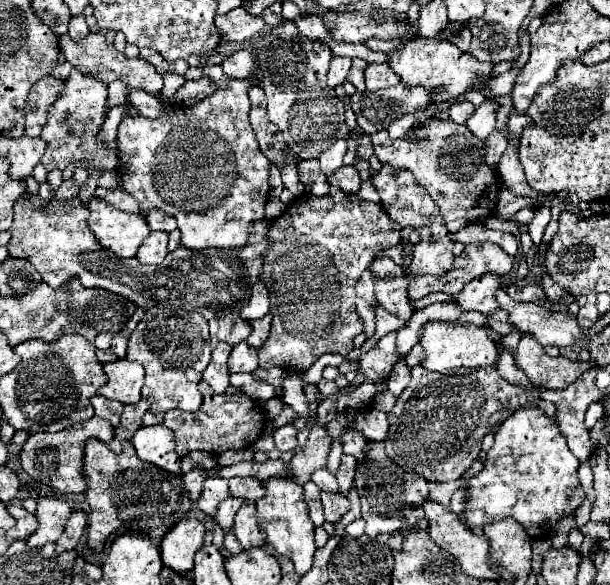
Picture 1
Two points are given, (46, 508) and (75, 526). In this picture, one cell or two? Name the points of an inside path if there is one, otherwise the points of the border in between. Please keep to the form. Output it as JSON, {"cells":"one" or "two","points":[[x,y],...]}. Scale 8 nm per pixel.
{"cells":"two","points":[[56,544],[56,542],[59,540],[59,537],[61,537],[63,531],[65,530],[65,525],[67,524],[69,517],[71,516],[72,510]]}

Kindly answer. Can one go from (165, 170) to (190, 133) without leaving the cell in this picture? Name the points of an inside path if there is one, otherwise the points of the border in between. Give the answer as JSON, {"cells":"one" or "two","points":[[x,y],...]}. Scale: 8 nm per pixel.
{"cells":"one","points":[[172,149]]}

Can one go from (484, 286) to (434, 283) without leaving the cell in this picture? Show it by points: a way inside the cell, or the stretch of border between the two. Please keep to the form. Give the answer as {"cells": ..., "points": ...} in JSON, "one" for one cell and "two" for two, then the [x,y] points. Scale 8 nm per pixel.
{"cells":"two","points":[[456,298],[467,283],[487,273],[500,275],[504,279]]}

